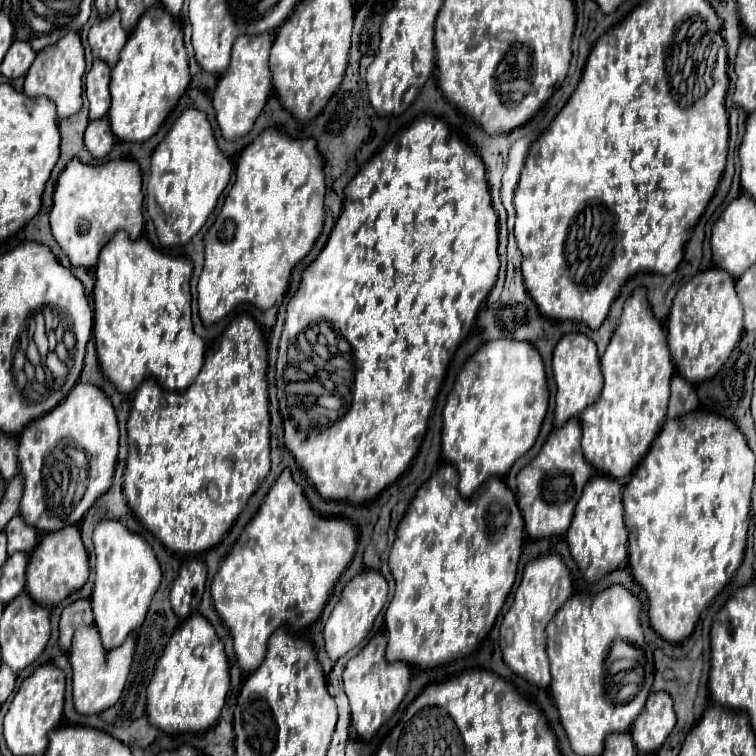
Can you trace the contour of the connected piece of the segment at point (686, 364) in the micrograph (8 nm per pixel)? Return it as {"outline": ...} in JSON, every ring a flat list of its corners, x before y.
{"outline":[[719,268,695,274,675,296,667,318,667,342,677,372,691,384,713,378,743,334,743,308,735,294,735,278]]}

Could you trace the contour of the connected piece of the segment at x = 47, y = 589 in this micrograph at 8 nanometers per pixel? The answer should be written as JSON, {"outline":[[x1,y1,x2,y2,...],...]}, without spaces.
{"outline":[[77,526,71,530,59,530,55,534,41,536,39,546,33,550,27,566,27,594,35,598,35,602,53,608,63,602,69,594,77,592,89,576,89,556,81,542,81,534]]}

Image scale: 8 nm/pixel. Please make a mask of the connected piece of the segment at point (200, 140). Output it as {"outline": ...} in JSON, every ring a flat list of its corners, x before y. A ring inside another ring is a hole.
{"outline":[[187,108,175,120,165,140,151,156,151,176,147,182,147,212,157,228,161,246,187,244,207,222,217,200,229,184,231,160,219,150,205,112],[153,202,155,208,149,208]]}

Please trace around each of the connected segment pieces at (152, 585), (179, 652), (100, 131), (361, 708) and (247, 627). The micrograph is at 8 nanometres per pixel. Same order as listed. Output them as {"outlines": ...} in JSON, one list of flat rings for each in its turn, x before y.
{"outlines":[[[103,520,97,524,95,534,95,588,91,594,91,608,95,614,95,626,101,636,105,652,121,646,125,638,137,632,147,616,153,594,157,592,163,572,155,558,153,548,139,536,129,532,119,520]],[[201,616,187,618,187,622,179,624,179,630,167,642,167,650,163,658,159,658,159,666,147,686,147,716,149,722,163,730,165,734,185,734,185,732,207,732,217,724,221,710,225,706,225,696,229,690,229,664,223,650,223,642,217,638,213,626]],[[101,118,99,122,89,122,85,130,85,146,93,158,103,158,115,142,115,136,109,128,109,120]],[[377,634,357,656,349,660,343,672,345,694,349,698,349,708,351,708,351,724,361,740,371,740,377,734,377,730,397,712,399,704,403,702,409,690,411,668,403,662,389,664,385,660,385,644,387,638,383,634]],[[283,470,263,500,259,512,249,520,239,542,233,544,229,556,223,560,211,586,215,610,233,636,235,658,245,674,259,668,259,662,263,662,263,654,267,650,267,640,277,628,285,626,289,632,301,632,319,618,335,582,353,560,355,548,357,534,351,522,343,518,323,518,313,512,303,490,293,482,291,472]]]}

